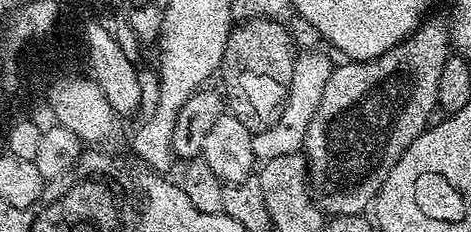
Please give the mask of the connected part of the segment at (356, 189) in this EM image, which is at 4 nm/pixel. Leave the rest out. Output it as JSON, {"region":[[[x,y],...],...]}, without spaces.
{"region":[[[429,16],[417,31],[398,46],[383,52],[383,56],[366,62],[346,61],[332,71],[323,90],[322,102],[310,127],[307,128],[303,153],[307,159],[307,174],[311,186],[317,189],[319,205],[326,215],[365,214],[376,203],[383,180],[395,168],[399,156],[430,125],[433,110],[438,109],[439,75],[443,64],[451,57],[451,26],[448,21]]]}

